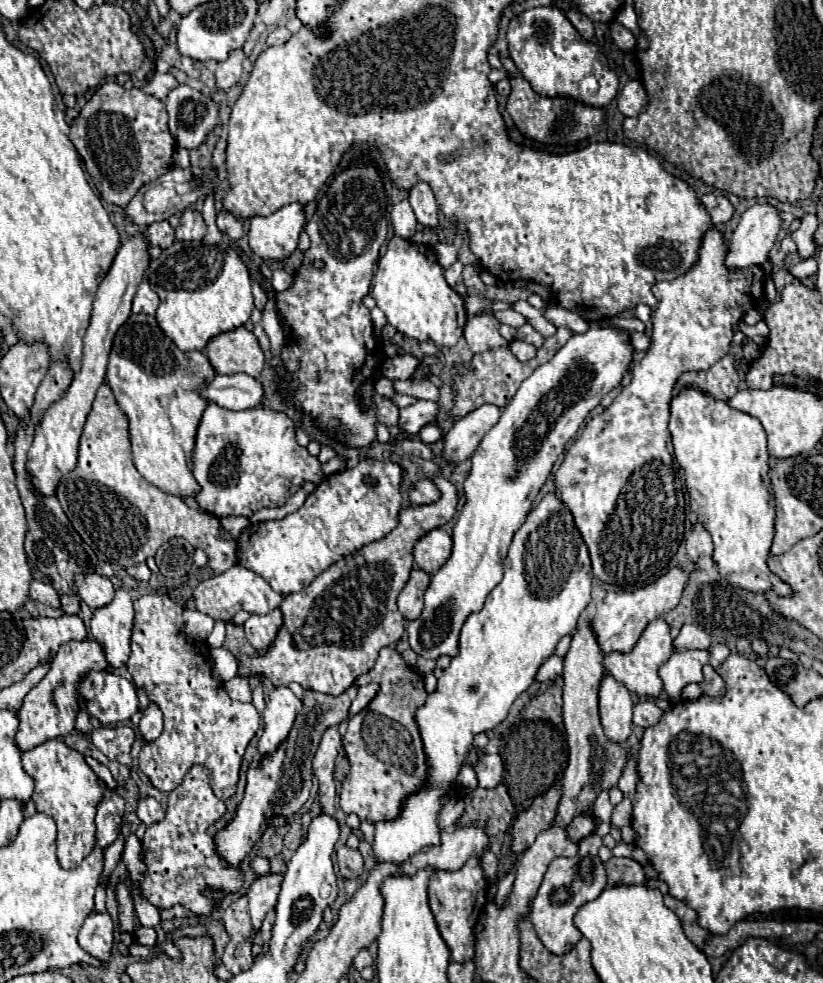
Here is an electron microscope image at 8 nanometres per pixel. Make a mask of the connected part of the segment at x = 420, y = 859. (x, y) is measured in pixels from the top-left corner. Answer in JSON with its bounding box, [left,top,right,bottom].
[408,824,490,870]

